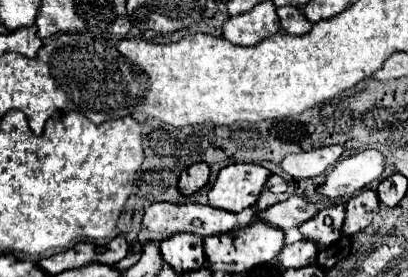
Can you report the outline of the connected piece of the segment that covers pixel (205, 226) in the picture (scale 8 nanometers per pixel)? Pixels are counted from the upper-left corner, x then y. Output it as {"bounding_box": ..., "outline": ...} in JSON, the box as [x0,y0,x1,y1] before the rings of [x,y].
{"bounding_box":[136,201,242,245],"outline":[[[160,201],[160,203],[152,203],[146,209],[142,229],[140,229],[136,241],[140,245],[144,245],[146,241],[164,241],[164,239],[168,239],[168,237],[172,237],[174,233],[180,233],[180,231],[190,231],[190,233],[208,237],[208,235],[216,235],[216,233],[234,231],[240,225],[242,225],[242,215],[240,213],[230,213],[230,211],[222,211],[218,207],[200,205],[200,203],[174,205],[174,203],[168,203],[168,201]]]}

